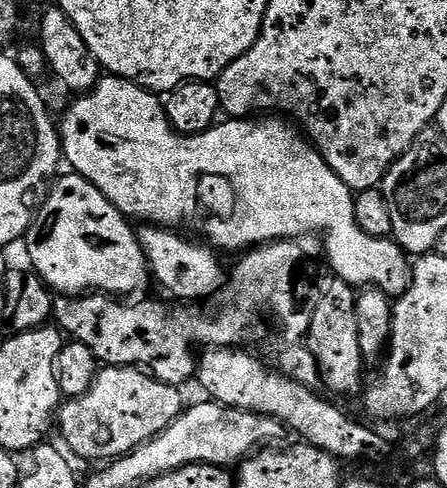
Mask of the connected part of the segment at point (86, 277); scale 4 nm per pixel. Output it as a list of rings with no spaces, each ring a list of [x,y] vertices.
[[[67,172],[56,177],[48,189],[43,205],[31,227],[27,229],[27,258],[30,269],[34,270],[52,291],[59,296],[82,296],[92,292],[110,294],[112,296],[131,296],[134,290],[139,290],[149,282],[149,267],[147,257],[143,255],[143,245],[139,242],[136,227],[96,186],[89,184],[81,175]]]

